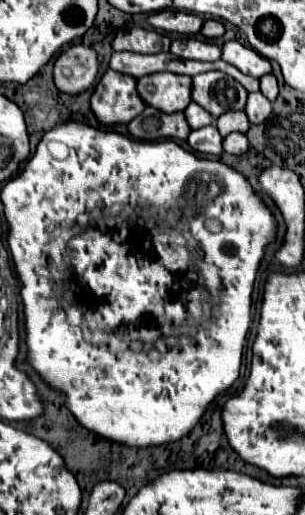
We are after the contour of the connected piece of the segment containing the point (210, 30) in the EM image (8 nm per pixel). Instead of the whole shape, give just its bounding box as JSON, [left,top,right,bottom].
[201,19,225,39]

